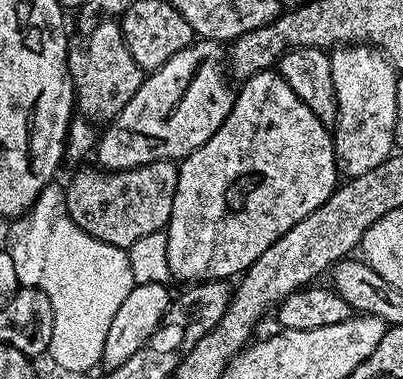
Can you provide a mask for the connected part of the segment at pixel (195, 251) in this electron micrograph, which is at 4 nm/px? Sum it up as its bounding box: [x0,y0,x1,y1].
[167,72,339,282]

